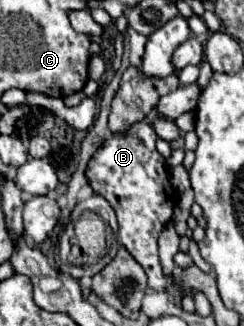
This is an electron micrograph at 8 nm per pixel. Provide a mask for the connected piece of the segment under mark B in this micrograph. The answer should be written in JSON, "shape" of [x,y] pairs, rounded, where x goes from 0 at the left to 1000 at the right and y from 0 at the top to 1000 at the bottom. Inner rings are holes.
{"shape":[[[566,371],[516,408],[467,408],[377,482],[352,518],[361,567],[418,598],[475,647],[492,709],[484,739],[582,813],[607,844],[607,899],[672,893],[713,868],[705,844],[672,844],[648,794],[648,721],[705,678],[721,592],[697,567],[697,531],[639,463],[639,408],[607,371]]]}

